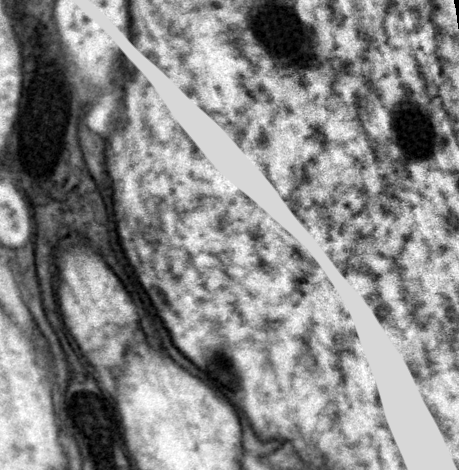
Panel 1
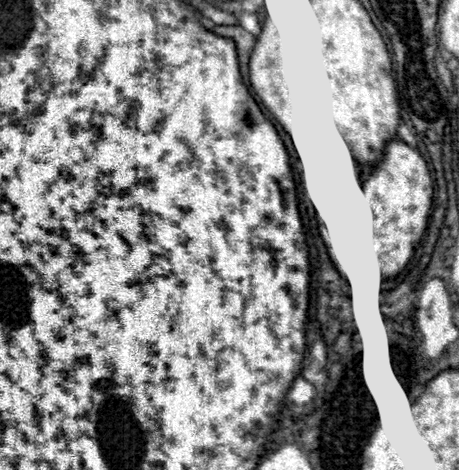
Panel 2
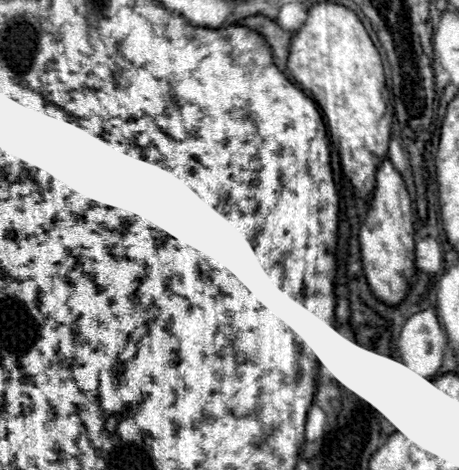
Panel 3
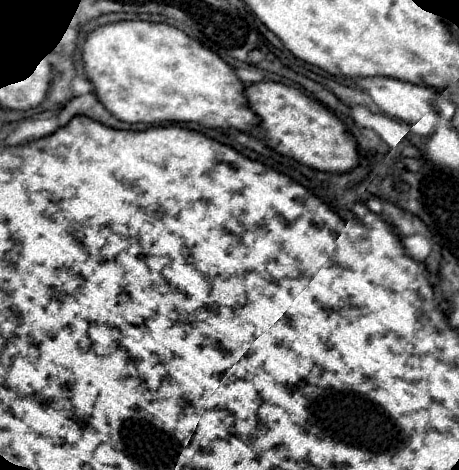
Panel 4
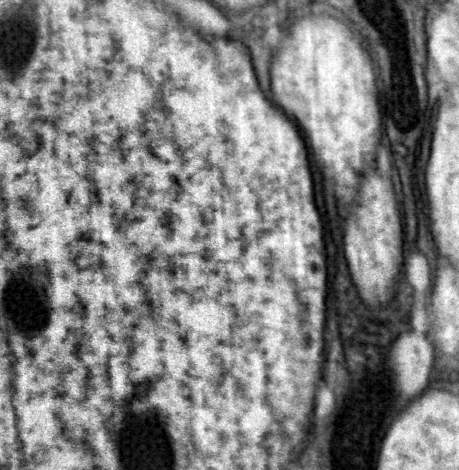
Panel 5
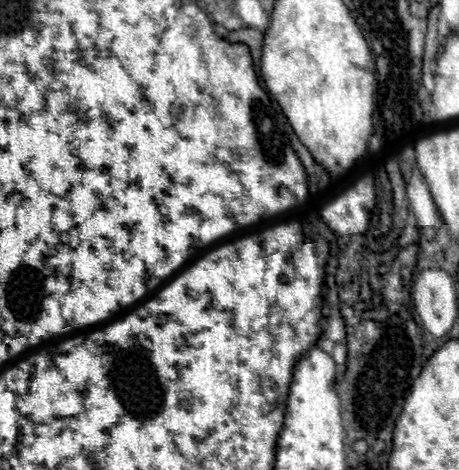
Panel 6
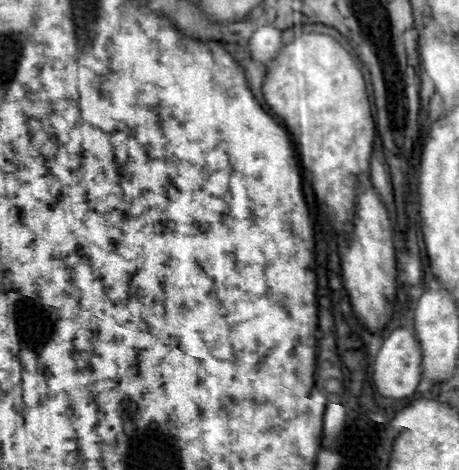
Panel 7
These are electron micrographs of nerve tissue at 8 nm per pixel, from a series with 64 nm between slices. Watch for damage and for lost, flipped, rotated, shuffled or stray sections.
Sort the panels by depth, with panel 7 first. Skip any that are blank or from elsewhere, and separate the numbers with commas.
7, 3, 5, 4, 2, 1, 6

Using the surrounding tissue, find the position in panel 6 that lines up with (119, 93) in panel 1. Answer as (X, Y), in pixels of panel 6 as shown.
(296, 388)

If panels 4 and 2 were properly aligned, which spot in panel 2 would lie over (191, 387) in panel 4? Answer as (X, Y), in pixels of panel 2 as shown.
(81, 300)

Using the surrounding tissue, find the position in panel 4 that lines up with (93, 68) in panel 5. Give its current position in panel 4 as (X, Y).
(7, 253)

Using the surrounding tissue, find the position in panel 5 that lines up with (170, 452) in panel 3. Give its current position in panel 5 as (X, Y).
(185, 428)

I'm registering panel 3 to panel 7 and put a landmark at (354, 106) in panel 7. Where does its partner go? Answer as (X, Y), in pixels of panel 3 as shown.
(374, 92)

